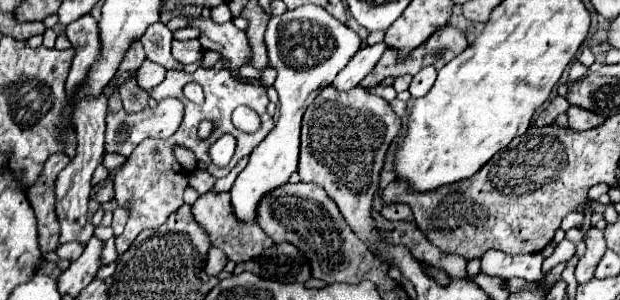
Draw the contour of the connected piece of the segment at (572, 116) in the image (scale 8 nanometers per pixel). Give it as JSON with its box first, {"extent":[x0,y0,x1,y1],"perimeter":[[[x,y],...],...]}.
{"extent":[566,106,604,130],"perimeter":[[[570,106],[566,114],[568,114],[568,122],[570,122],[572,130],[588,130],[588,128],[600,126],[604,122],[602,116],[598,116],[594,112],[586,112],[586,108]]]}

